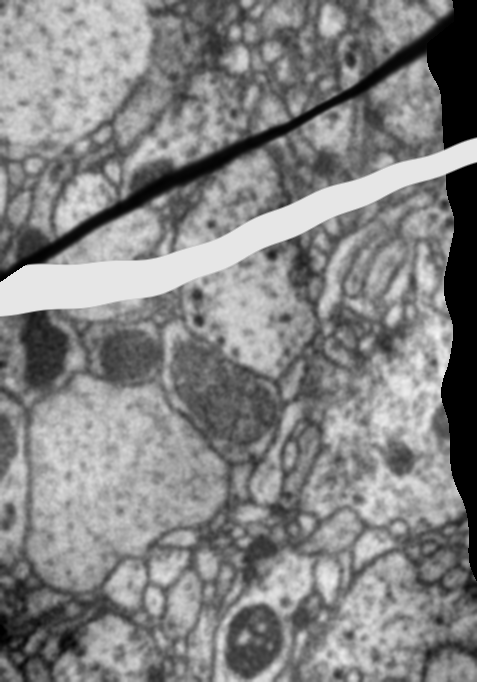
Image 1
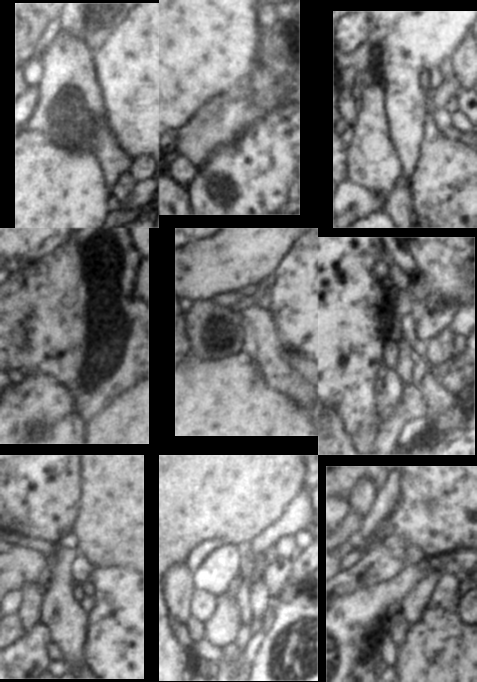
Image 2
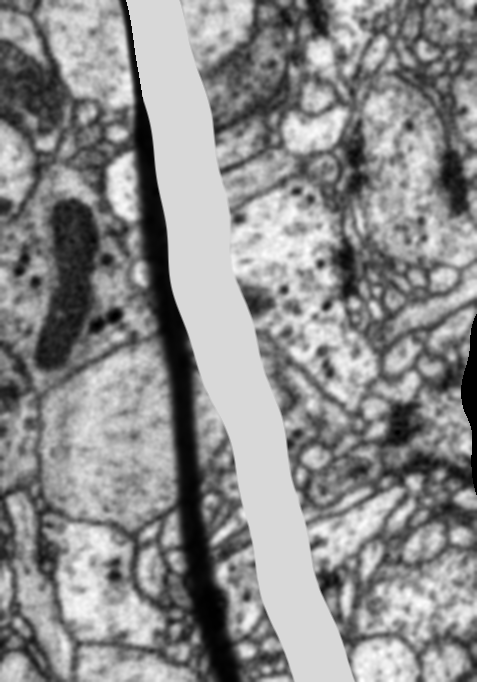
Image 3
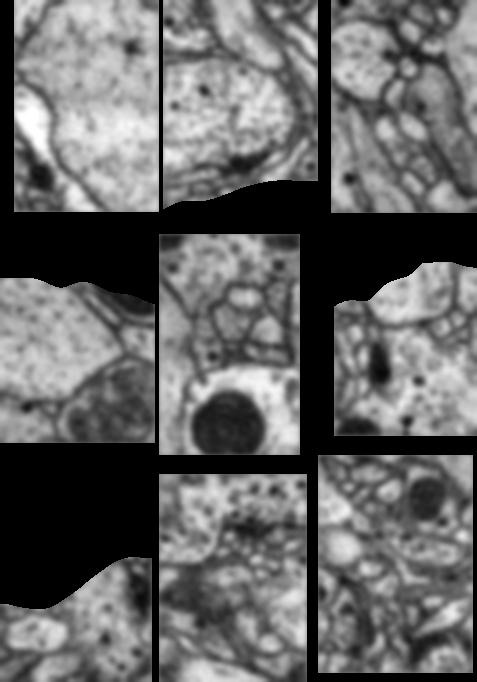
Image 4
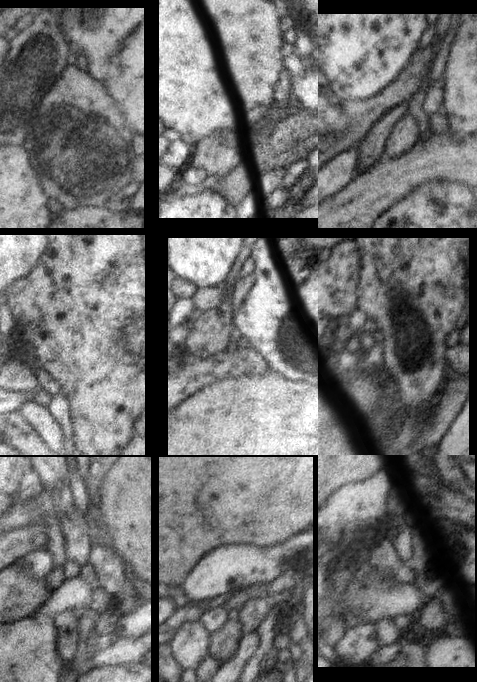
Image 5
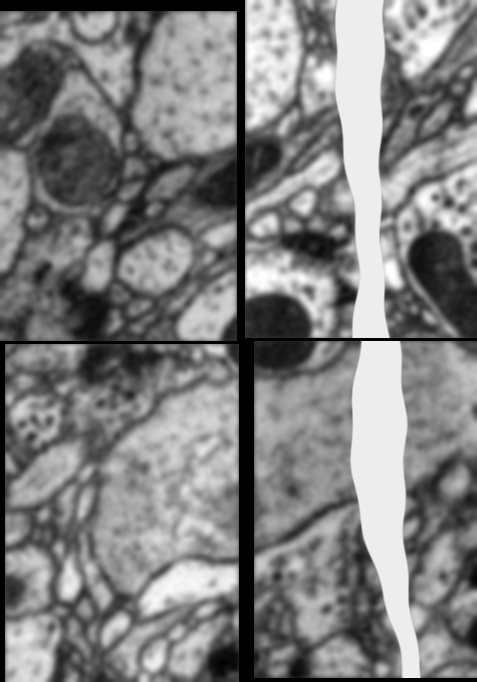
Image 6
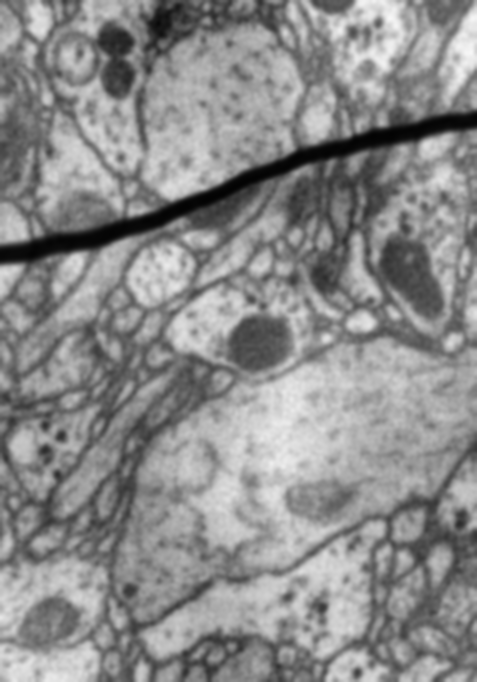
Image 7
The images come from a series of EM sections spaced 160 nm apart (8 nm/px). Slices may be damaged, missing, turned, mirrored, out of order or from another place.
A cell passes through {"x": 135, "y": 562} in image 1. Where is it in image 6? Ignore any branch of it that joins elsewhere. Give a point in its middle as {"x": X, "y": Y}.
{"x": 154, "y": 659}

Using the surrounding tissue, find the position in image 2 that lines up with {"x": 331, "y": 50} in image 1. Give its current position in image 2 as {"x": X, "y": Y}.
{"x": 447, "y": 104}

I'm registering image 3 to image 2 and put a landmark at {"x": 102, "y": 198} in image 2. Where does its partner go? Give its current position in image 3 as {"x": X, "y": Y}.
{"x": 37, "y": 148}

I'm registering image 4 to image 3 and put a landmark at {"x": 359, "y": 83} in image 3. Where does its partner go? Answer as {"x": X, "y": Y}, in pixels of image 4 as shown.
{"x": 312, "y": 52}

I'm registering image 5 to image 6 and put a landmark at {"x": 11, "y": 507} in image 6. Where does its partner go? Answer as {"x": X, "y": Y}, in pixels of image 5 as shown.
{"x": 34, "y": 508}

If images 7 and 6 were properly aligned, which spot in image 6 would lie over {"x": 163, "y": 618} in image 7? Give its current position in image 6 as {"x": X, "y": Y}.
{"x": 136, "y": 598}

